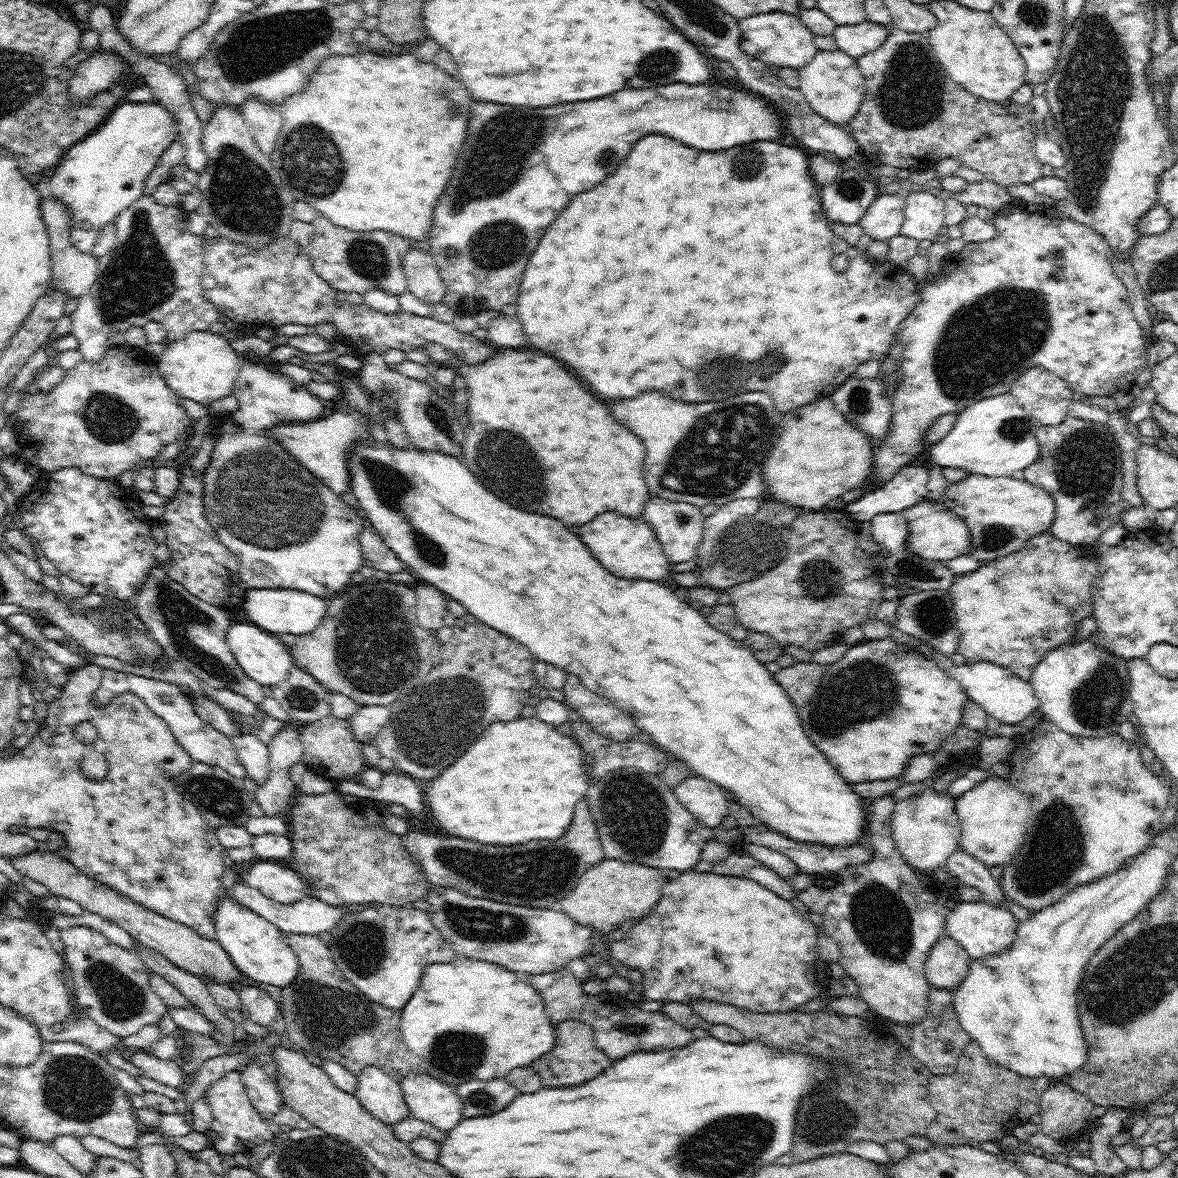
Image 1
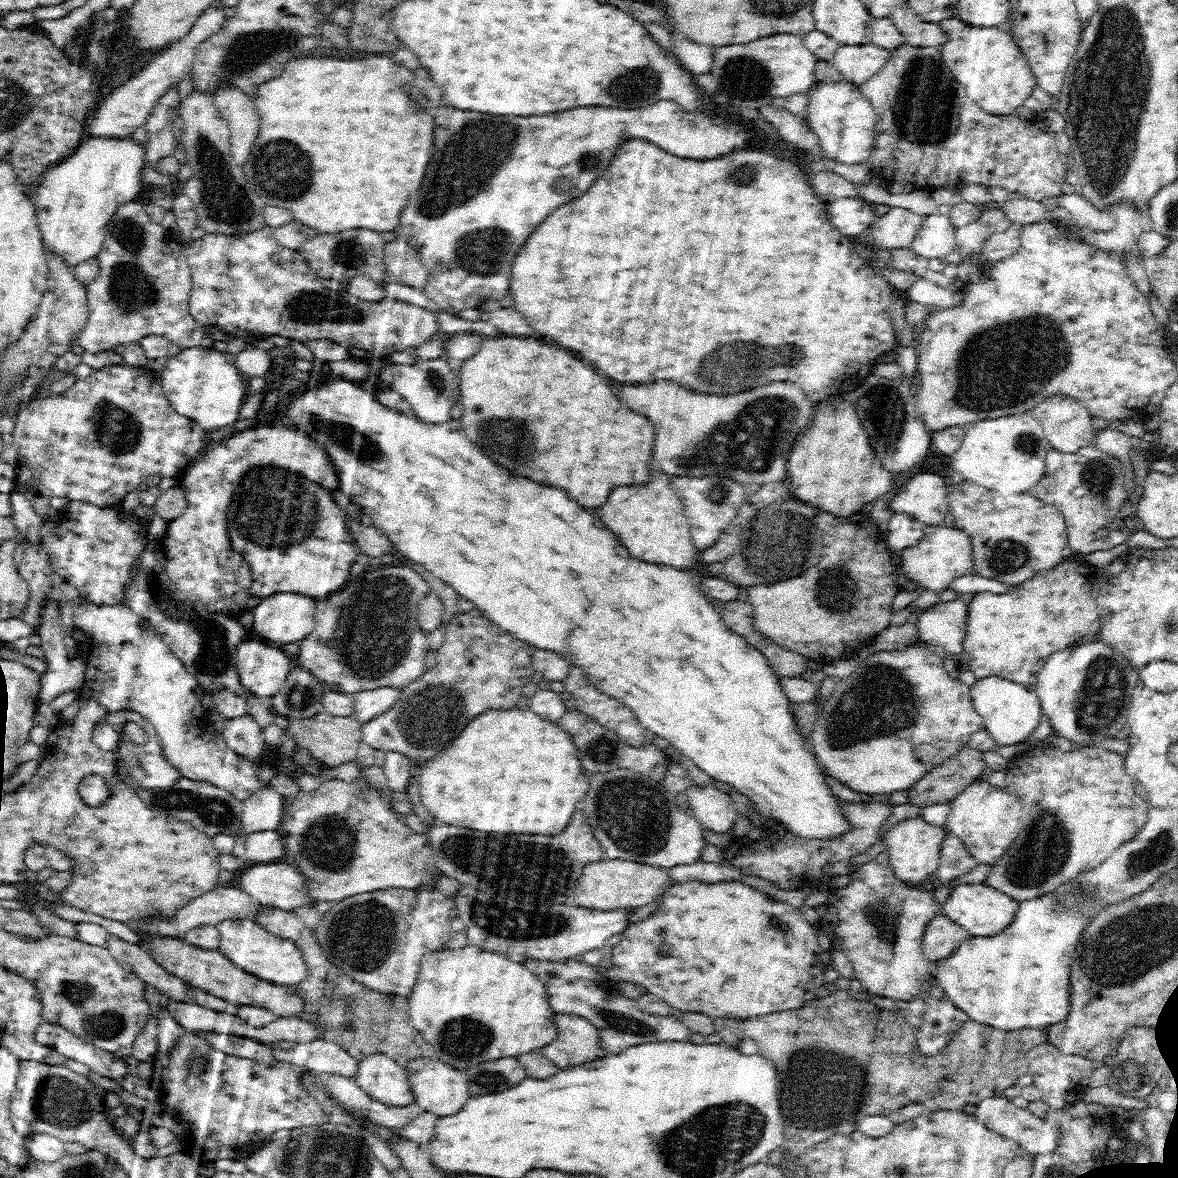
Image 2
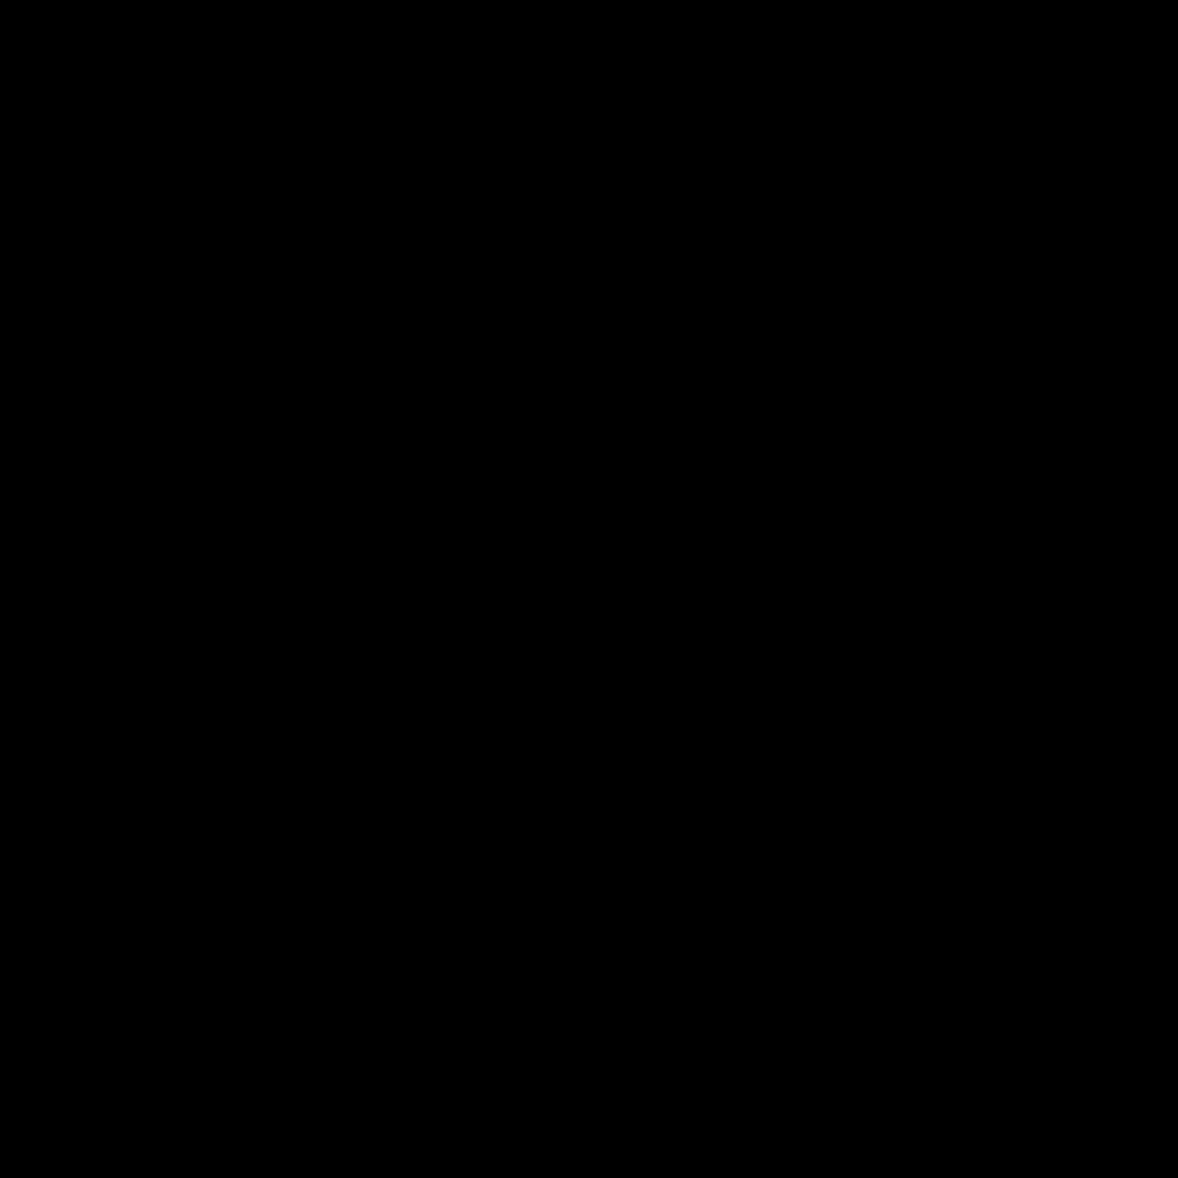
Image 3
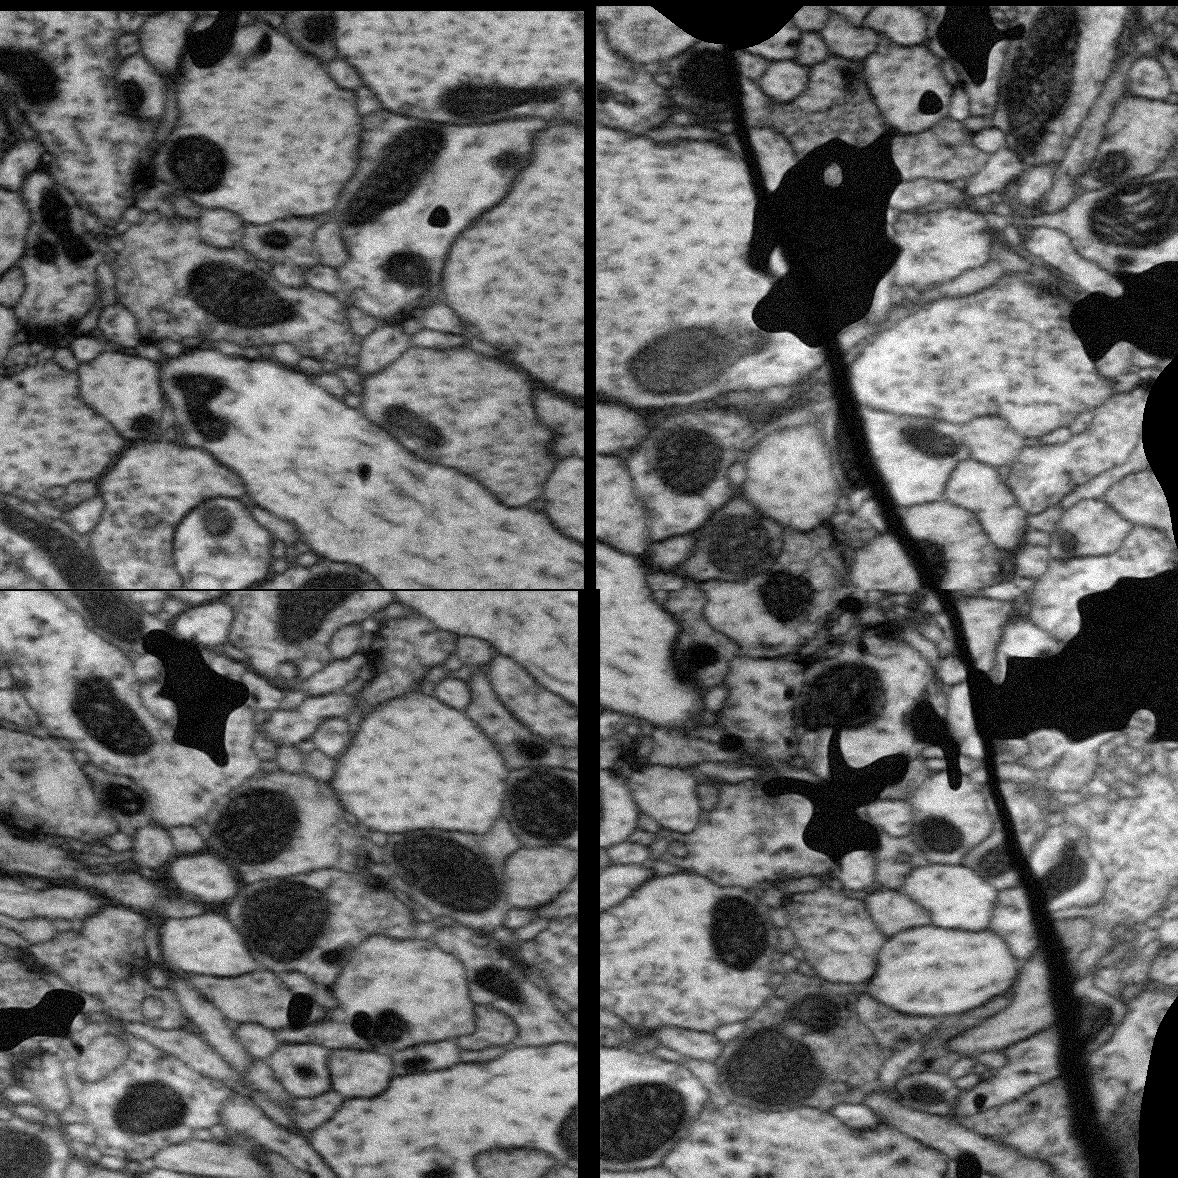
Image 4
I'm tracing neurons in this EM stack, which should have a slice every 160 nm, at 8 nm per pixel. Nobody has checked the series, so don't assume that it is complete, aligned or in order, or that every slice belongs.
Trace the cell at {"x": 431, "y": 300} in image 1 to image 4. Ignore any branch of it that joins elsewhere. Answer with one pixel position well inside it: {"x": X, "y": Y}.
{"x": 329, "y": 241}

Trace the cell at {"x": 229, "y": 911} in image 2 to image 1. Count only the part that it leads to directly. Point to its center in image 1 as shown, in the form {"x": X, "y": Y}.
{"x": 310, "y": 916}

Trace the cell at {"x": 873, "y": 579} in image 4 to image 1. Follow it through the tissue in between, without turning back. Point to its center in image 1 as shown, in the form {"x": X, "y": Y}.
{"x": 936, "y": 536}

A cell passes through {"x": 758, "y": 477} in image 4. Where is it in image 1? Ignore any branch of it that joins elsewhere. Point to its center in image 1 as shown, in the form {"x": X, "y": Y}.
{"x": 815, "y": 461}

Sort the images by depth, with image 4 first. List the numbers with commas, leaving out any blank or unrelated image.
4, 2, 1

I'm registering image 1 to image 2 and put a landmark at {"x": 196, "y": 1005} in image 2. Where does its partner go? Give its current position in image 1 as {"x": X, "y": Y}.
{"x": 206, "y": 1000}

